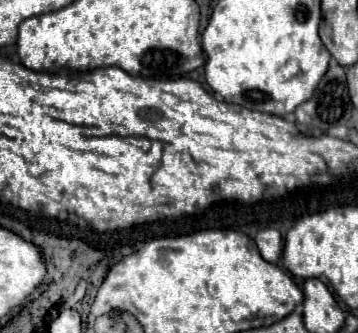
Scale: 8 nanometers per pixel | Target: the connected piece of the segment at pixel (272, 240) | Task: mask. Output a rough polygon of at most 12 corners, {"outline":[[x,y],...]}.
{"outline":[[260,230],[254,240],[262,258],[276,264],[284,248],[280,232]]}

